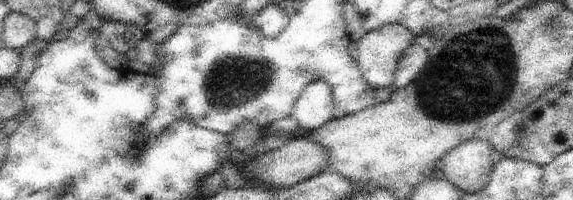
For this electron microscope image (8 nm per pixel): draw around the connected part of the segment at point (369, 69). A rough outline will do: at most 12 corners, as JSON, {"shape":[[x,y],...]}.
{"shape":[[403,24],[368,31],[355,60],[373,90],[393,86],[415,37]]}

